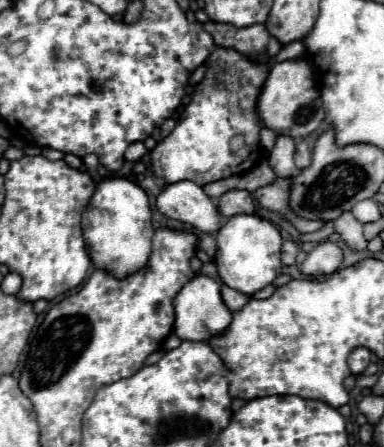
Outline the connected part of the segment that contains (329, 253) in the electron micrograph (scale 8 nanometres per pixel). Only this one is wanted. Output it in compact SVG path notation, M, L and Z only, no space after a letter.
M321 242L315 246L313 252L307 254L305 262L301 264L301 272L305 276L327 276L339 270L343 264L343 250L335 242Z

